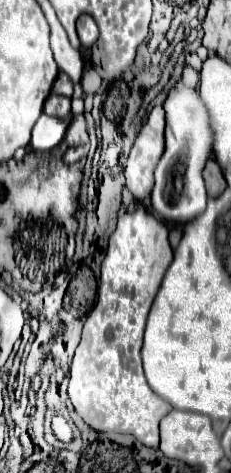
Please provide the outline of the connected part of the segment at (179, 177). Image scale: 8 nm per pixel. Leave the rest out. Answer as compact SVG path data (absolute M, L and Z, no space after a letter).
M182 79L170 89L166 101L166 149L156 167L156 185L152 189L152 207L158 217L174 223L188 223L206 209L206 187L202 179L202 169L212 157L214 133L210 129L210 115L200 99L198 87L188 87Z

